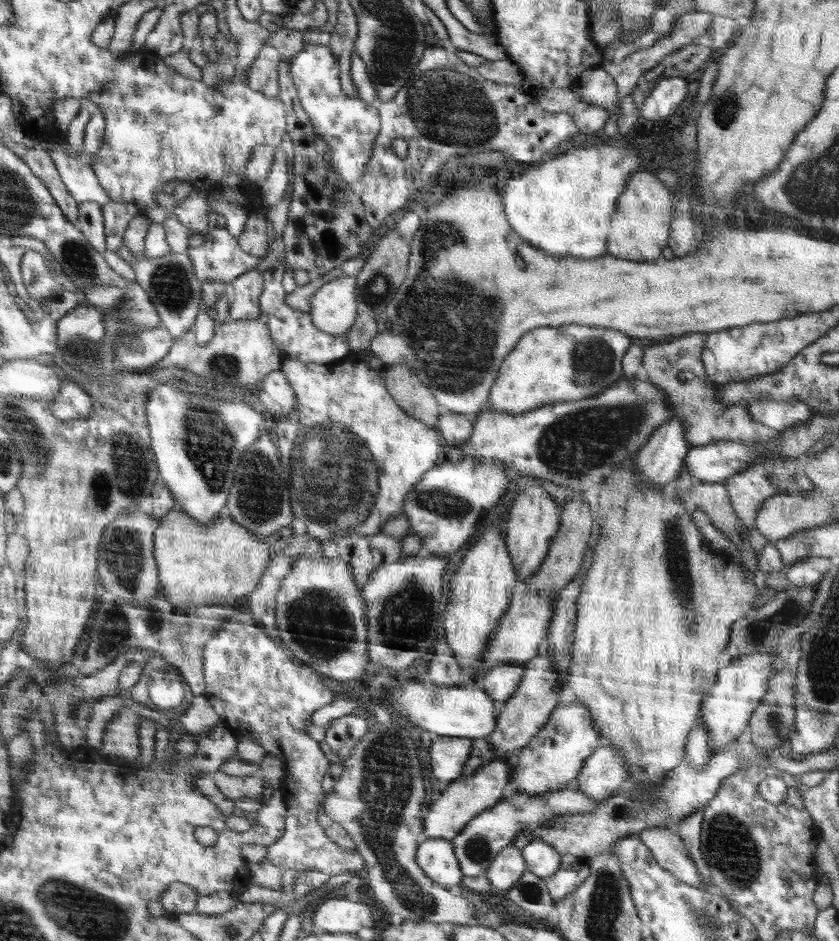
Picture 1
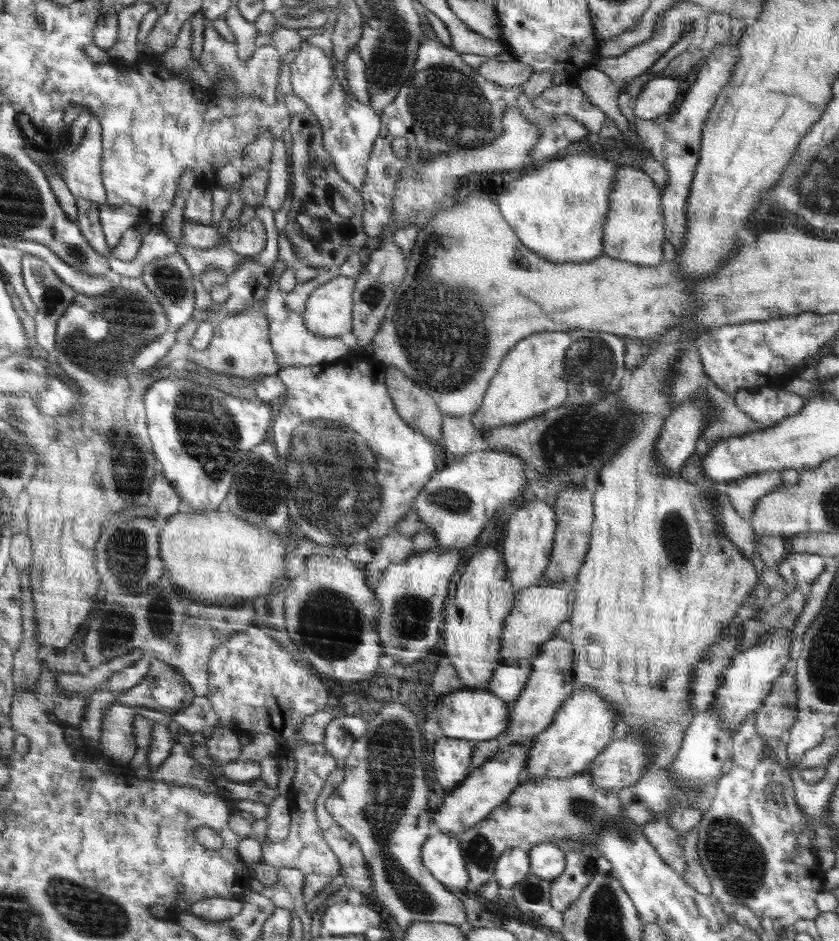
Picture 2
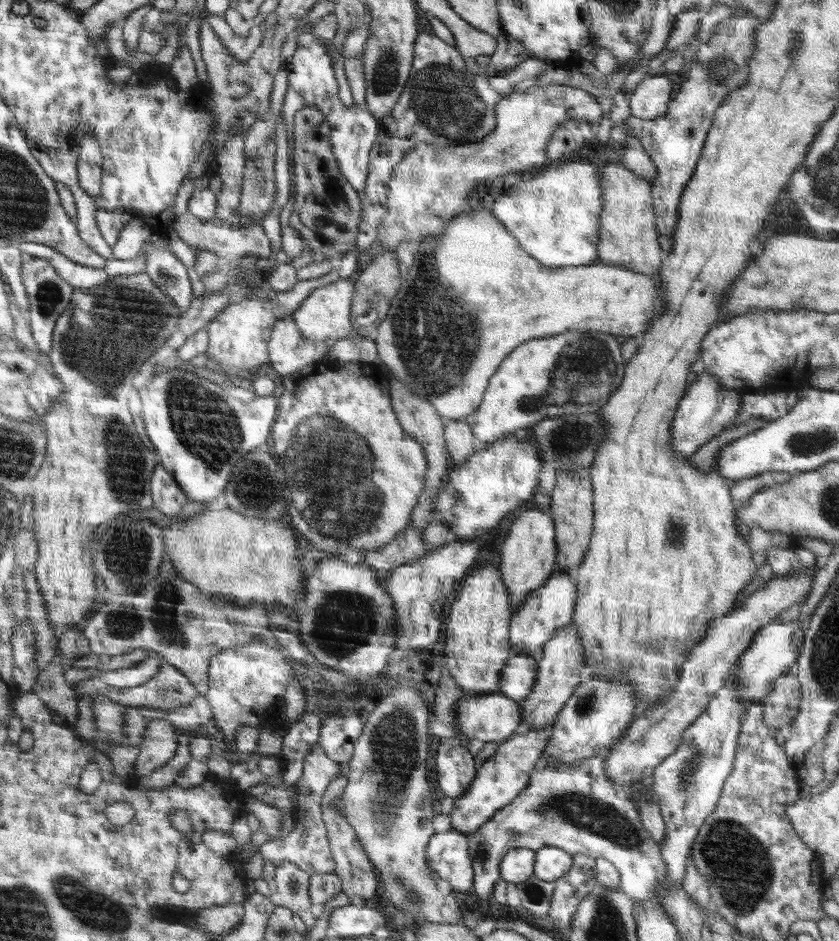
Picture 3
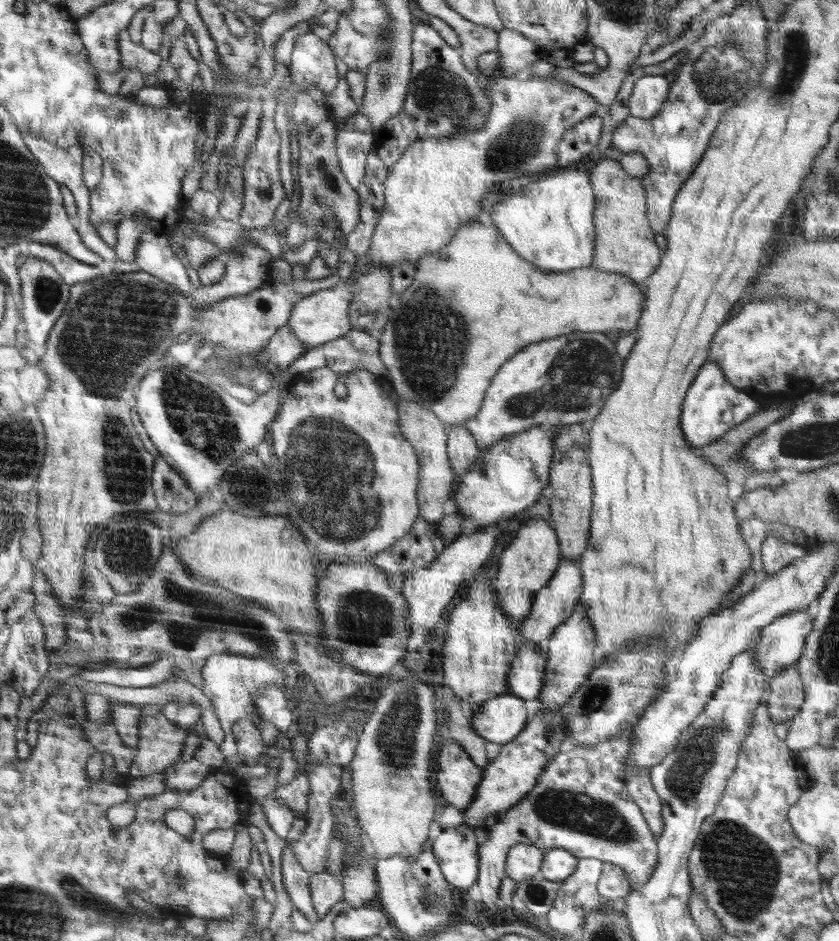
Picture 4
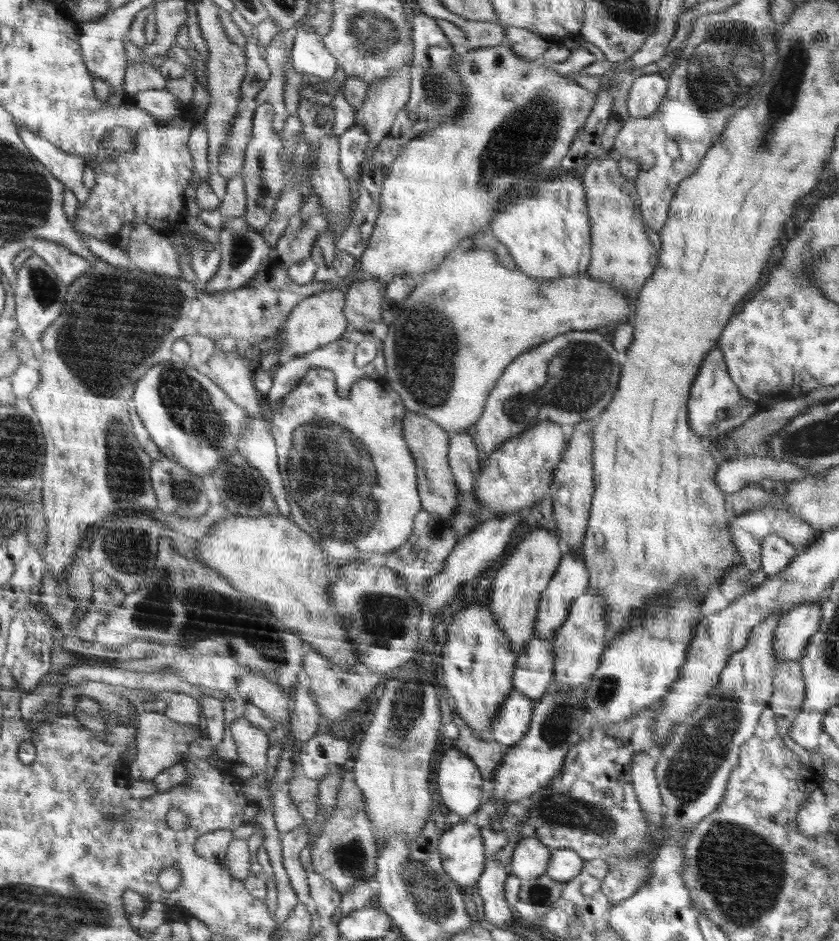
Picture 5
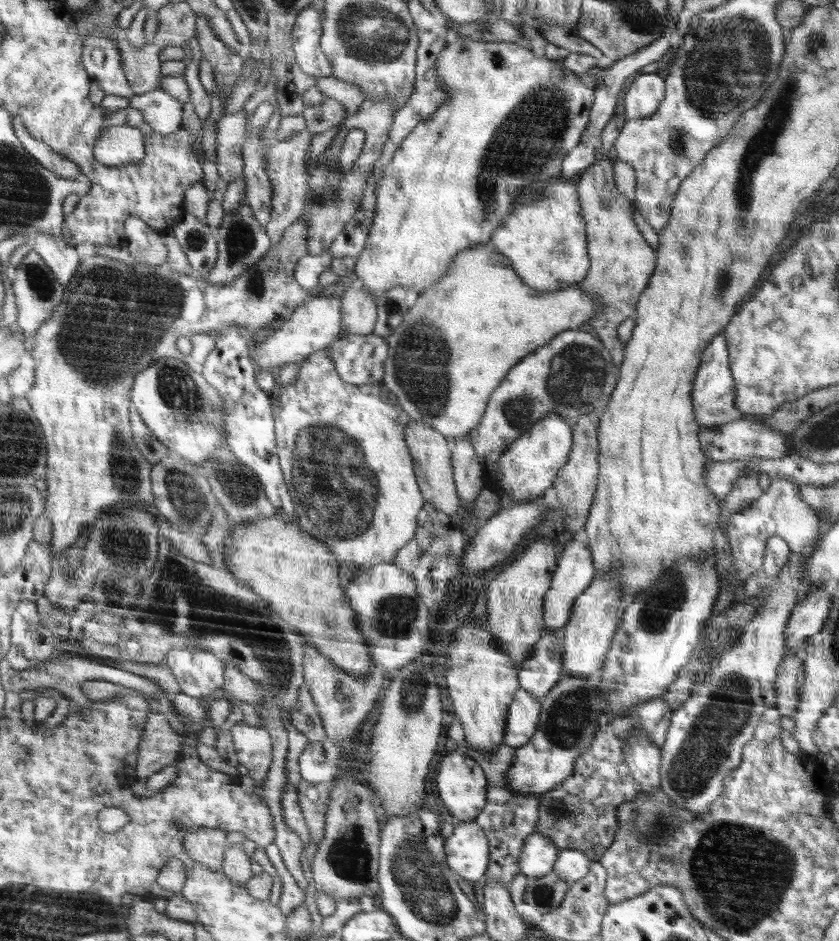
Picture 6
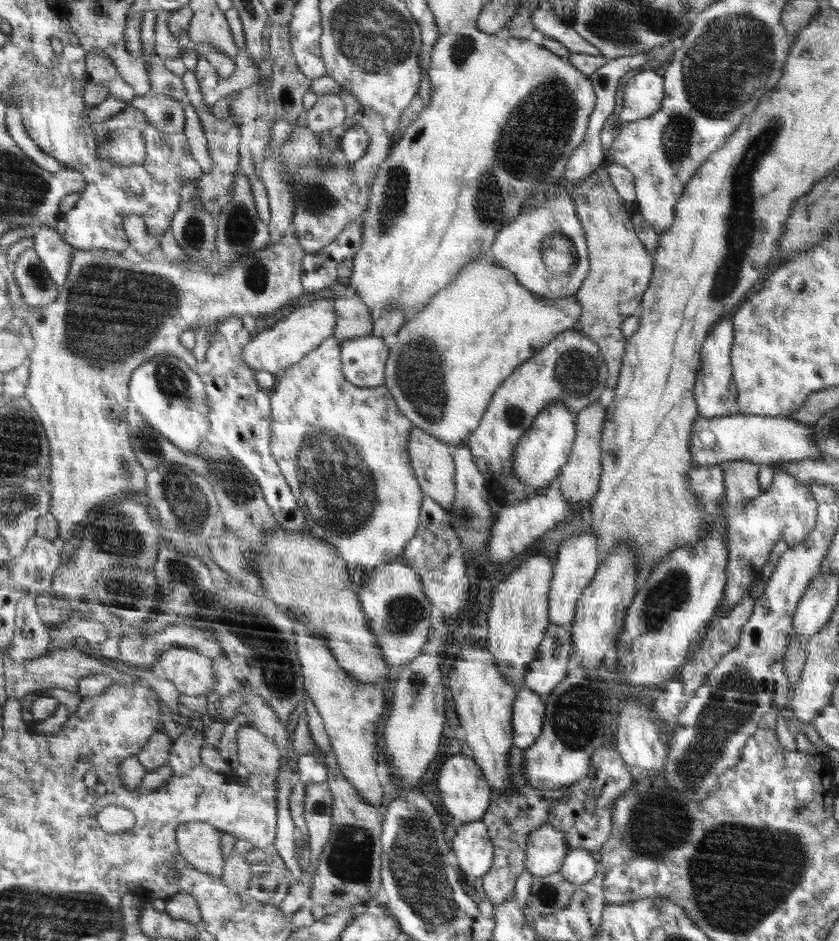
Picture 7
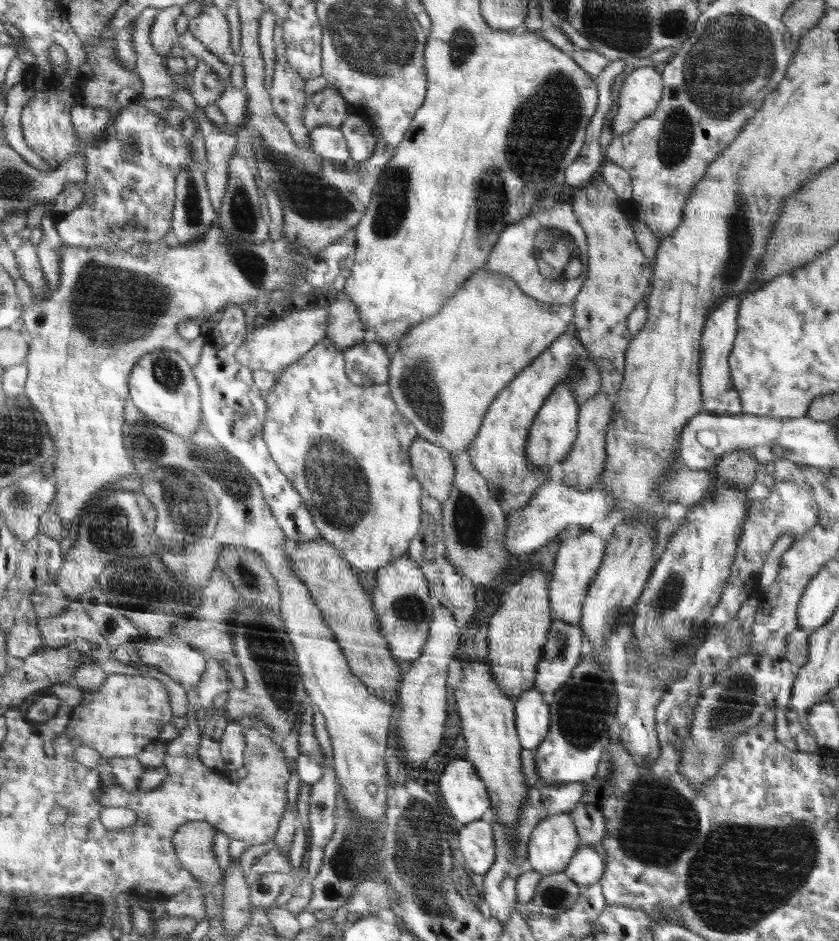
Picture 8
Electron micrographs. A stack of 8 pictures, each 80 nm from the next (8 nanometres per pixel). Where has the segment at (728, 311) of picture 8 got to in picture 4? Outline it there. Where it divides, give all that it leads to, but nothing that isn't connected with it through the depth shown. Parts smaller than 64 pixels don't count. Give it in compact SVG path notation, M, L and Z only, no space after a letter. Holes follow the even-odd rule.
M707 360L689 386L682 405L680 426L683 437L689 446L695 448L710 444L733 426L756 414L757 408L758 402L726 380L721 366L715 360Z

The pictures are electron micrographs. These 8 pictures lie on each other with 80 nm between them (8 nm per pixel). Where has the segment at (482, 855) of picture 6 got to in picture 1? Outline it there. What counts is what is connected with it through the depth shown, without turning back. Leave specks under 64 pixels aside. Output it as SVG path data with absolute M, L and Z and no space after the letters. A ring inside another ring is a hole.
M426 839L420 843L416 860L424 874L438 886L449 888L462 883L464 874L452 840Z

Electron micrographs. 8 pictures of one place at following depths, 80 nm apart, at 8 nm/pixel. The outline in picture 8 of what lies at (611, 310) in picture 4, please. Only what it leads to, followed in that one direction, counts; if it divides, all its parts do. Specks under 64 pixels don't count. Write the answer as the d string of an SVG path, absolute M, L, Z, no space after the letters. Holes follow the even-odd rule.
M482 268L476 272L476 278L468 278L468 286L460 294L454 294L444 304L444 310L436 318L420 326L420 332L412 330L412 334L406 334L398 350L390 355L387 385L398 409L418 428L419 438L428 439L453 454L466 452L478 436L484 415L496 395L568 330L574 316L574 305L550 305L536 300L524 294L512 278Z

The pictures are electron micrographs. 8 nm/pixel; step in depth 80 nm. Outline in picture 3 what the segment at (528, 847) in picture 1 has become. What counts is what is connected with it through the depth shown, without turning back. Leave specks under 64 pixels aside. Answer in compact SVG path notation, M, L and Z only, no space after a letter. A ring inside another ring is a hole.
M547 846L539 848L535 853L538 855L535 860L534 874L540 877L540 880L555 881L562 878L568 872L568 869L574 864L574 859L568 851L562 850L557 846Z

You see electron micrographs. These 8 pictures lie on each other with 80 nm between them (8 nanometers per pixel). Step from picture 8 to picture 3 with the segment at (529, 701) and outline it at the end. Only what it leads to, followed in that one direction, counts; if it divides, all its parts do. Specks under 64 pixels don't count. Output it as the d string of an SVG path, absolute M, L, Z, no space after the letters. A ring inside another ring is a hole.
M501 693L488 695L464 695L458 702L456 710L456 725L458 731L468 739L478 739L484 742L499 742L514 733L523 723L524 710L518 702L515 702Z

